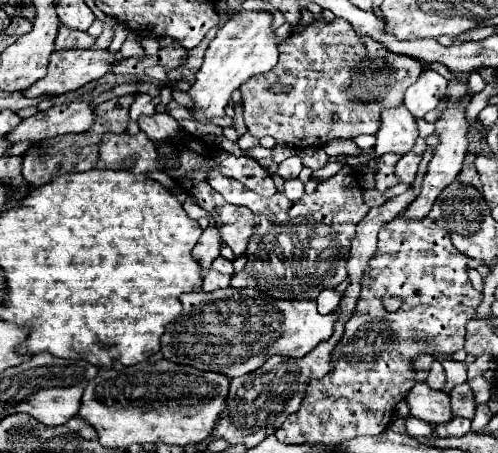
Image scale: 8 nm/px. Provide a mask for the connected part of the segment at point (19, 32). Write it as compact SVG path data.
M11 18L11 26L5 30L7 34L15 34L15 36L23 36L27 32L31 32L33 24L25 18Z

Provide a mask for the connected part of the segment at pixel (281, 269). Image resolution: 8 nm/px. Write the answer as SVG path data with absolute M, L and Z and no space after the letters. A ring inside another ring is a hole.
M337 156L343 168L331 176L329 180L321 182L311 196L303 196L299 202L289 202L283 194L275 194L271 198L261 198L259 194L247 190L239 180L223 176L221 172L211 170L207 174L207 182L213 190L217 190L229 204L239 204L249 208L255 214L255 232L249 238L247 246L247 264L241 272L231 276L233 288L255 288L271 298L285 298L285 300L315 300L321 290L335 288L339 282L327 282L331 276L329 264L337 264L337 260L347 258L341 246L349 246L355 234L357 222L365 218L369 206L361 198L361 186L357 180L355 170L345 162L345 156ZM267 222L285 222L281 226ZM325 224L327 234L315 230L313 226ZM329 272L329 274L327 274Z

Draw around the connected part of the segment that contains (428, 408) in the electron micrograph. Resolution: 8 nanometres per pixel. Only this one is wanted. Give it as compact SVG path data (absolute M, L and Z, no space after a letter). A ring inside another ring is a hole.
M417 382L413 390L405 396L409 404L409 414L429 422L429 424L443 424L453 418L451 406L449 406L449 394L431 390L425 382Z

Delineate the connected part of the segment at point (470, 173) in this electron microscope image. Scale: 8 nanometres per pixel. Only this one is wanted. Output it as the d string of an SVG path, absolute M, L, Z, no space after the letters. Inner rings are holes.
M467 154L465 160L463 160L463 170L461 170L461 174L459 174L459 182L469 184L469 186L481 190L481 182L479 182L479 178L477 178L477 170L475 170L473 162L475 162L475 154Z

